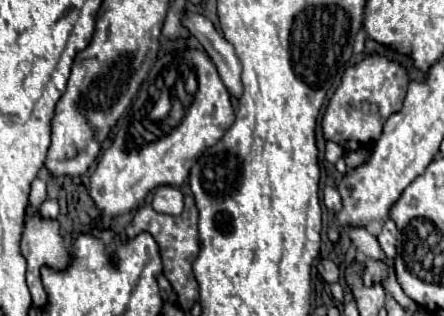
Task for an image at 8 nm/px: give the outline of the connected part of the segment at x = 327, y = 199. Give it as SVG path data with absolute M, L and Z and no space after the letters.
M326 186L326 188L322 190L322 194L324 194L324 204L326 204L326 208L328 208L328 210L340 210L340 208L342 208L340 194L338 194L338 190L336 190L336 188Z

